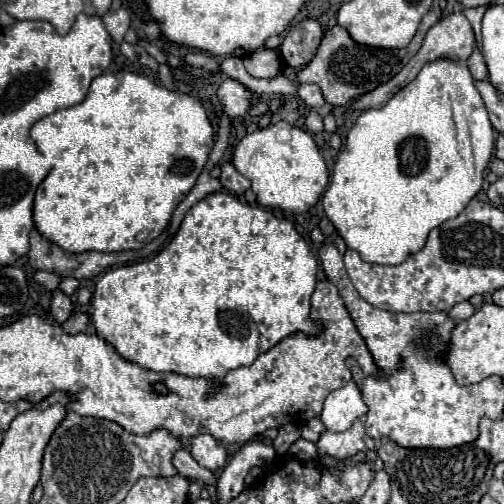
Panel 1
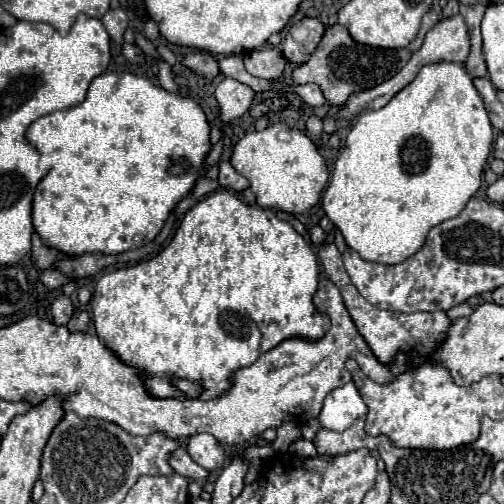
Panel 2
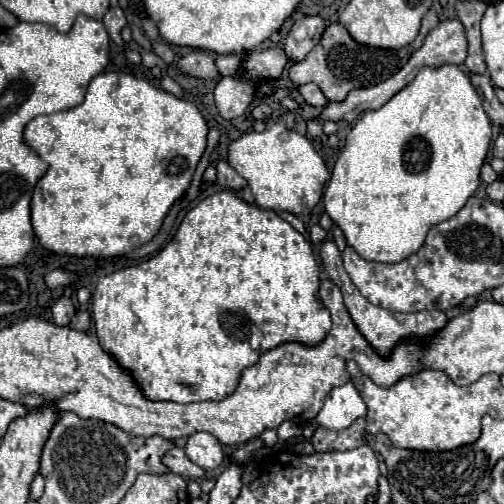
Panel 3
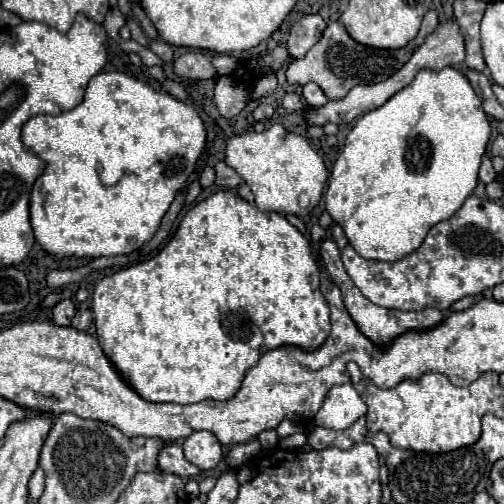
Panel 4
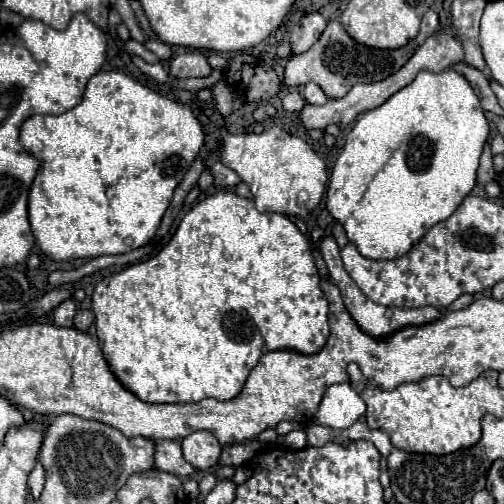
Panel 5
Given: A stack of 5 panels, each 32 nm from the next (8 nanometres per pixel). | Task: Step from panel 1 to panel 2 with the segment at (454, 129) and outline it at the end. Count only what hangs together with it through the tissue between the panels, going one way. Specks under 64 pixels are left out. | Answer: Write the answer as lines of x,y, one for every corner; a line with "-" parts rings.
428,64
384,108
366,110
358,116
324,192
324,212
342,232
348,248
356,250
364,260
400,264
424,246
430,228
458,216
478,192
492,142
494,134
488,112
464,64

